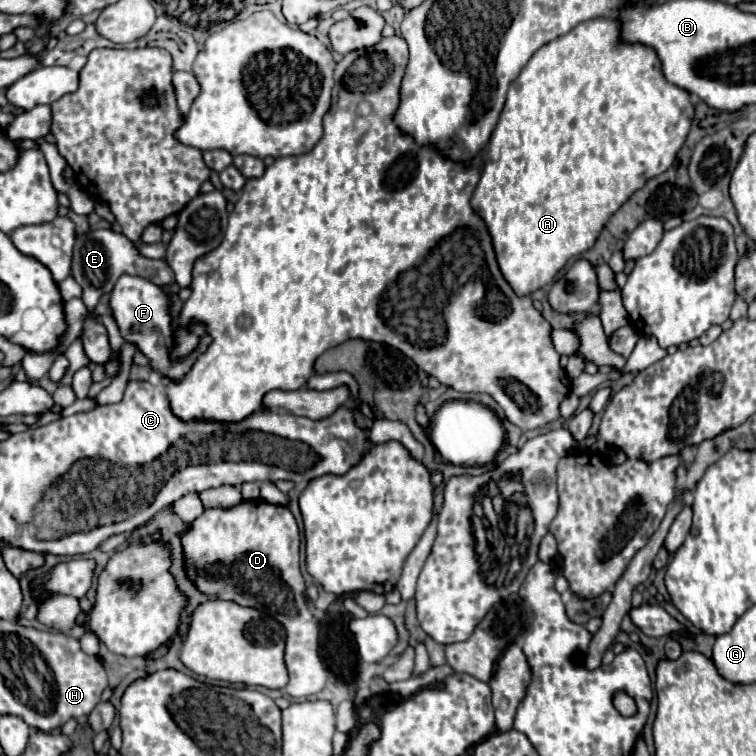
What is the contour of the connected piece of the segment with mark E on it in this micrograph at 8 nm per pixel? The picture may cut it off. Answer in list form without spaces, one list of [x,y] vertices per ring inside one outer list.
[[[98,229],[94,233],[86,233],[76,237],[76,245],[74,245],[74,259],[72,259],[72,277],[76,279],[76,283],[82,287],[82,301],[86,303],[86,307],[92,311],[98,303],[98,299],[104,293],[110,293],[114,283],[118,281],[118,277],[122,273],[128,275],[138,275],[138,277],[146,277],[156,285],[172,285],[174,283],[174,273],[168,267],[166,261],[154,261],[144,257],[136,243],[128,241],[128,237],[124,237],[124,233],[116,233],[112,229]]]

